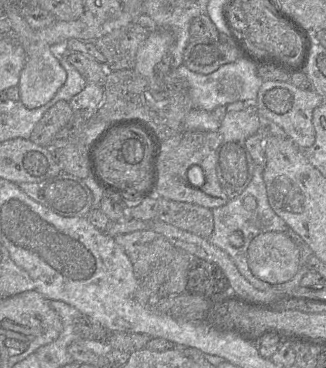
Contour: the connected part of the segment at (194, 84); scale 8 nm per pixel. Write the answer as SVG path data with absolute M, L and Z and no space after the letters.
M239 57L235 62L225 64L211 74L199 74L189 70L184 64L176 73L187 82L187 90L194 108L212 112L219 106L236 101L254 103L257 98L262 79L258 76L257 66Z

